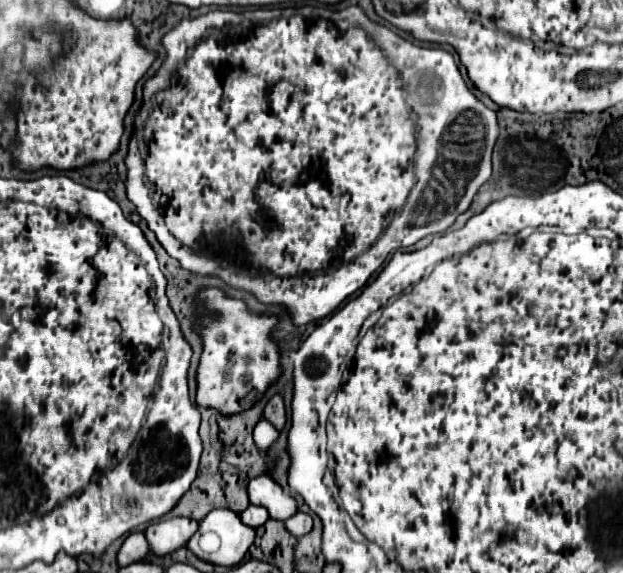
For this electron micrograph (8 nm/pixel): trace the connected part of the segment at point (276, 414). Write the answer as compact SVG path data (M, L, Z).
M273 396L265 406L265 420L271 422L277 430L283 430L285 426L285 406L281 396Z

